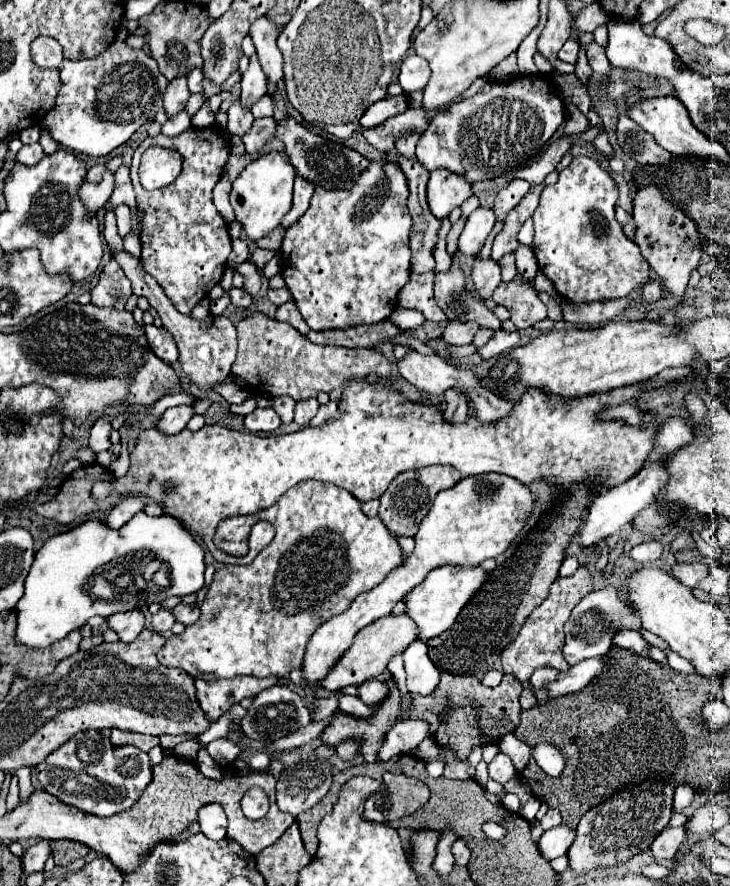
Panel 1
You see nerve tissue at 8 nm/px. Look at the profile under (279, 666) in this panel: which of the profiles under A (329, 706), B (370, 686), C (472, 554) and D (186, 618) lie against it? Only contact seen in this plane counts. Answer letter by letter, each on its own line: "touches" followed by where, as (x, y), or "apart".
A: apart
B: apart
C: touches (345, 609)
D: touches (197, 620)

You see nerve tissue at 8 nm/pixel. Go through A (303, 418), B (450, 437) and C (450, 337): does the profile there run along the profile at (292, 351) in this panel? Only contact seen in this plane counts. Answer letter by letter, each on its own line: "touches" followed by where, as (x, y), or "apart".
A: touches (306, 399)
B: touches (355, 380)
C: apart

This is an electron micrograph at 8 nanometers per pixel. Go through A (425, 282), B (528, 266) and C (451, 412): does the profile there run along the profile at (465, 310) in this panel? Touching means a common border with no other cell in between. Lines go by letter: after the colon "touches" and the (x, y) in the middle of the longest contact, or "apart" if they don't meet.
A: touches (435, 300)
B: apart
C: apart

